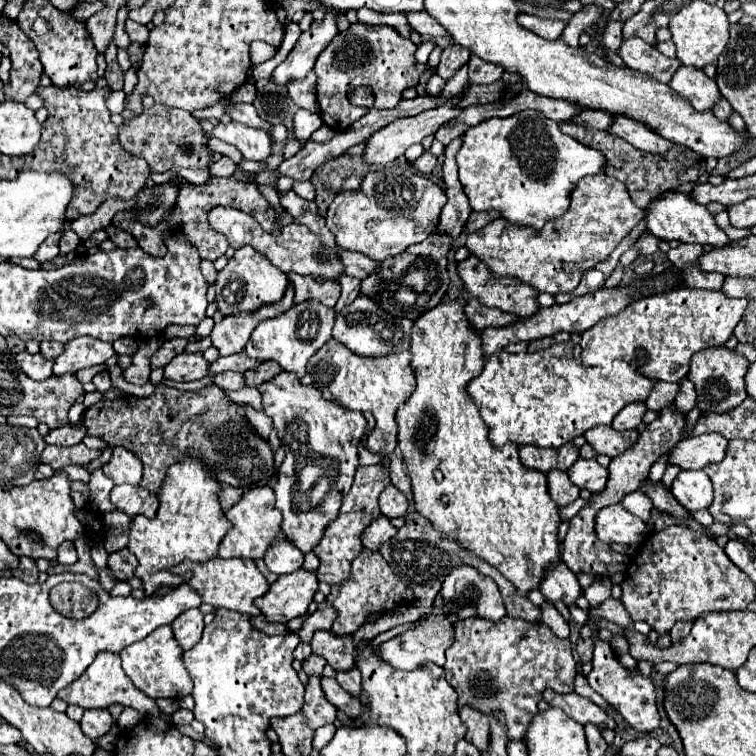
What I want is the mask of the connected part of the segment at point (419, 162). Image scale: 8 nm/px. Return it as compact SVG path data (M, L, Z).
M429 150L423 152L423 156L419 156L417 160L411 162L411 166L413 166L417 172L423 172L423 174L429 174L429 172L435 168L435 164L437 164L437 158L435 158Z

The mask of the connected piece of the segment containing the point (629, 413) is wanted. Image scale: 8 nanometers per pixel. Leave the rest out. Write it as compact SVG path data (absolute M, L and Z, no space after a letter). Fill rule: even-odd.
M631 402L631 404L627 404L627 408L623 408L623 412L619 412L619 416L615 416L611 426L615 430L623 430L623 432L637 428L643 422L645 412L647 412L645 402Z

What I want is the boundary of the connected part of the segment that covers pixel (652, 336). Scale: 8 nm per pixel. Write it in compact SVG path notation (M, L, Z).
M687 286L673 292L637 300L619 316L601 320L581 334L581 362L585 366L605 366L613 360L625 360L633 370L665 382L681 382L689 372L689 362L695 352L709 346L723 346L733 328L741 320L747 300L727 298L723 292L691 290Z

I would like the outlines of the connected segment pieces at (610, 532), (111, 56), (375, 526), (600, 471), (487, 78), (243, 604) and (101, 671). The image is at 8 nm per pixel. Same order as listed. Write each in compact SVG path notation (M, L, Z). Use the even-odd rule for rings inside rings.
M611 504L597 512L595 532L605 544L637 544L645 538L647 526L639 518L631 516L621 504Z
M111 42L111 46L107 46L107 52L103 52L105 60L107 60L107 70L105 70L105 78L109 82L111 90L121 90L123 88L123 72L117 64L117 46Z
M379 516L365 528L365 532L361 536L361 544L365 550L375 552L375 550L379 550L381 544L385 544L391 536L395 536L395 532L397 532L397 528L389 522L389 518Z
M579 458L569 470L567 470L569 478L573 484L577 484L579 488L587 488L593 494L599 494L605 490L607 480L609 480L609 472L607 468L603 468L595 458L591 460L583 460Z
M473 56L469 62L469 82L471 84L493 84L501 78L503 68L499 64L487 64L485 60L479 60L479 56Z
M211 558L207 562L193 564L191 568L193 576L185 582L191 584L191 588L201 596L203 602L211 604L213 608L225 608L225 610L235 610L247 616L259 616L259 608L253 604L255 598L263 596L269 588L265 576L257 570L255 562L251 560L223 560L223 558Z
M111 652L97 654L93 664L75 682L65 686L57 698L67 704L77 704L81 708L107 708L111 704L123 704L123 706L131 706L139 710L143 716L155 716L155 714L161 716L155 700L149 700L141 690L133 686L133 682L127 678L127 674L121 668L119 654L111 654Z

